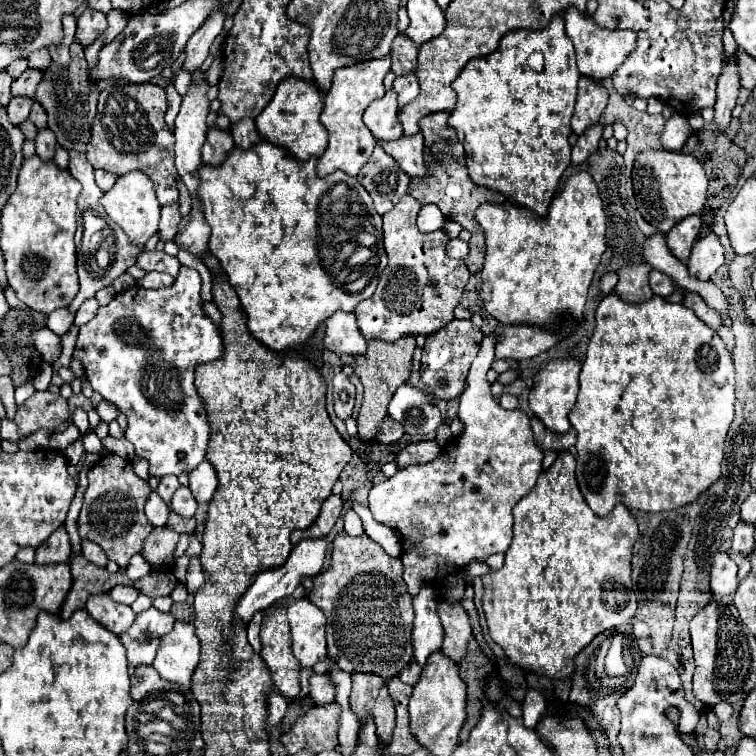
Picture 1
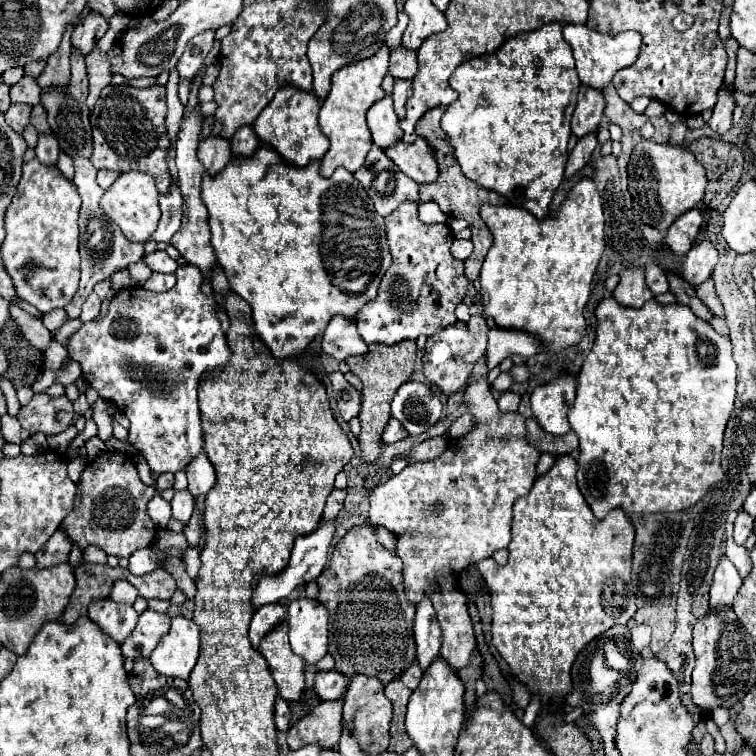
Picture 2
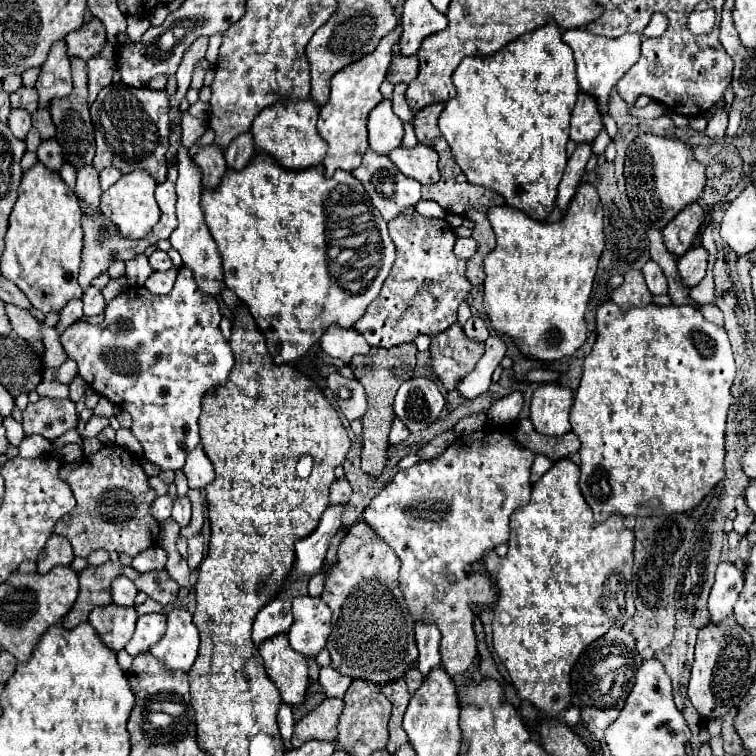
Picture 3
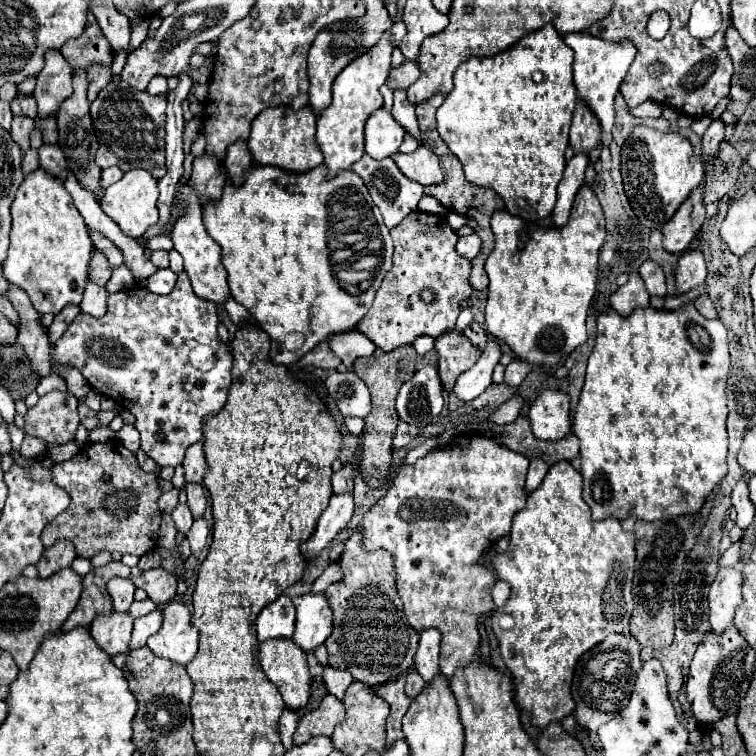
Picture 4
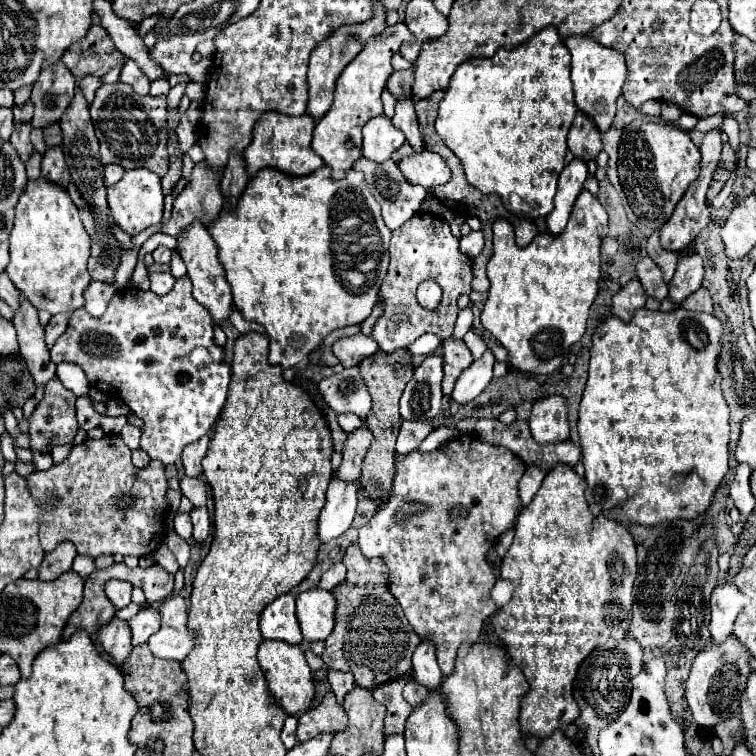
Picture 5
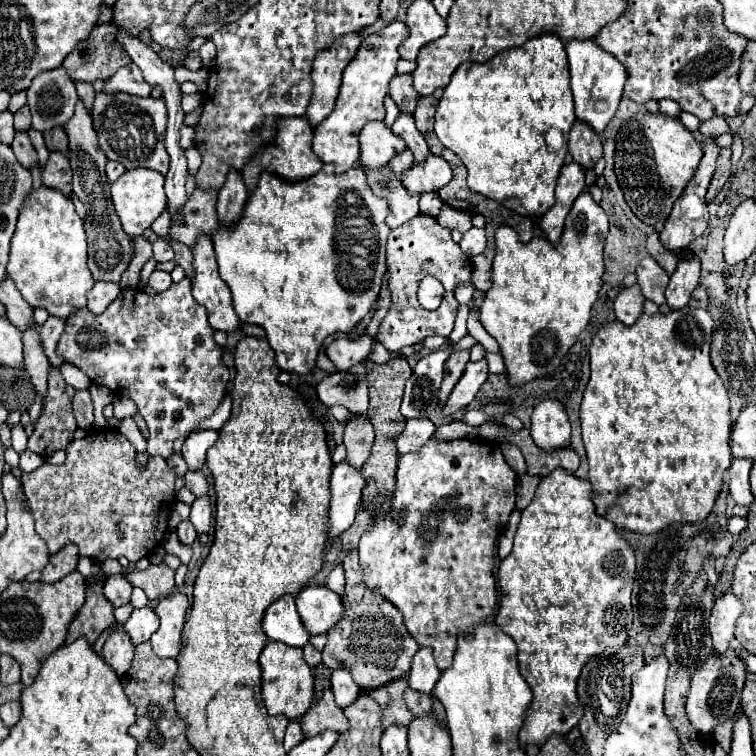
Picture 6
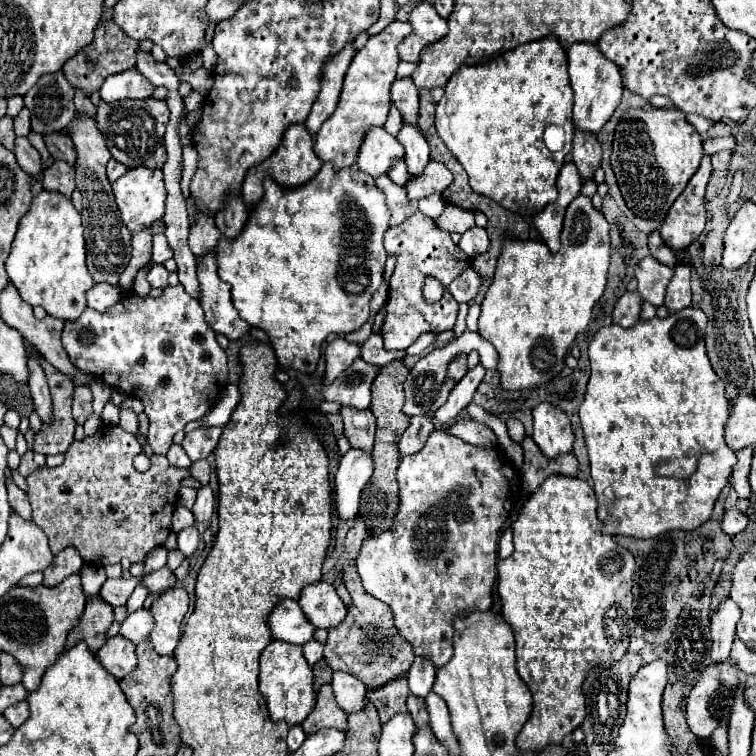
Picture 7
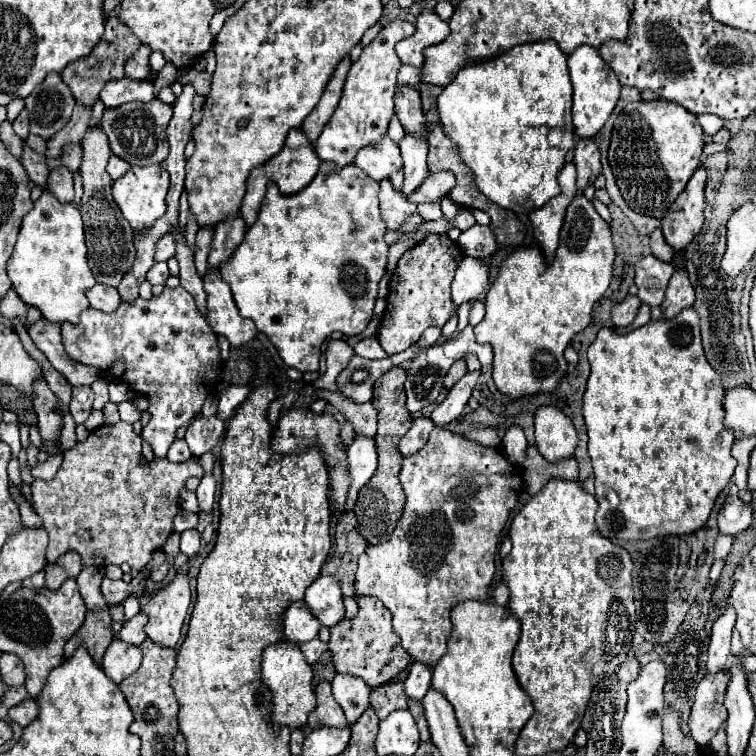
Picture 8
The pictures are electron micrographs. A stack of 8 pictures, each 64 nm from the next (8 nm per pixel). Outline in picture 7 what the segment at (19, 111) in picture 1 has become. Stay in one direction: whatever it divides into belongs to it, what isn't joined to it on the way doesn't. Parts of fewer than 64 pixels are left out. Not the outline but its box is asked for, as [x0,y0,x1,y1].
[14,136,42,176]

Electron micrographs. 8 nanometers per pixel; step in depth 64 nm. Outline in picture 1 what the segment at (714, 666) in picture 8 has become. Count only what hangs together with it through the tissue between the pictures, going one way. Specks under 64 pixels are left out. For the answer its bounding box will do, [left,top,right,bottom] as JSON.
[710,552,738,600]

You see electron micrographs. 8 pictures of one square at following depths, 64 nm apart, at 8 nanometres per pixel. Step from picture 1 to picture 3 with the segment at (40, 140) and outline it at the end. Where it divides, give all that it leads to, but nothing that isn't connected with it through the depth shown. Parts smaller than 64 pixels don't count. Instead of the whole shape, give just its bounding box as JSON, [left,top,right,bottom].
[36,138,64,172]

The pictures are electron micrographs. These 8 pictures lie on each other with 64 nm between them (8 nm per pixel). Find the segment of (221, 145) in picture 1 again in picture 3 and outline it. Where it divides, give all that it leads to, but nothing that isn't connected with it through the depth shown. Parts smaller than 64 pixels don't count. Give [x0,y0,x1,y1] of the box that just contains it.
[194,144,226,188]

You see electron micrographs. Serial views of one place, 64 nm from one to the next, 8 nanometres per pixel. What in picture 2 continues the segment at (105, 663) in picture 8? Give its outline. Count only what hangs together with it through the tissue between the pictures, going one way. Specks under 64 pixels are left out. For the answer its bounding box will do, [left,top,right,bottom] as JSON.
[88,598,138,642]

